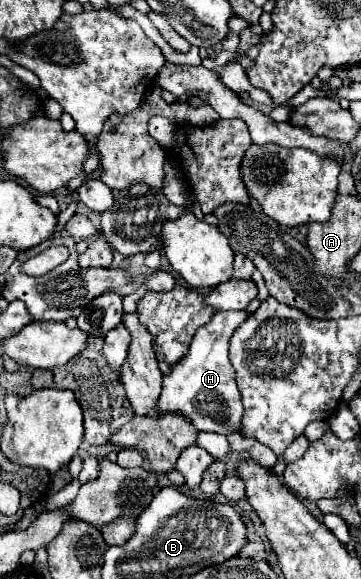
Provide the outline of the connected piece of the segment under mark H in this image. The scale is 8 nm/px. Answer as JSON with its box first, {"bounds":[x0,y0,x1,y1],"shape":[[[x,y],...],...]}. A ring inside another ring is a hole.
{"bounds":[157,310,249,434],"shape":[[[249,310],[217,312],[205,326],[201,326],[191,340],[189,352],[177,364],[171,366],[169,374],[163,374],[163,388],[157,400],[159,414],[179,414],[197,428],[197,432],[233,434],[241,432],[243,404],[235,384],[235,370],[227,358],[229,340],[233,332],[249,318]]]}

